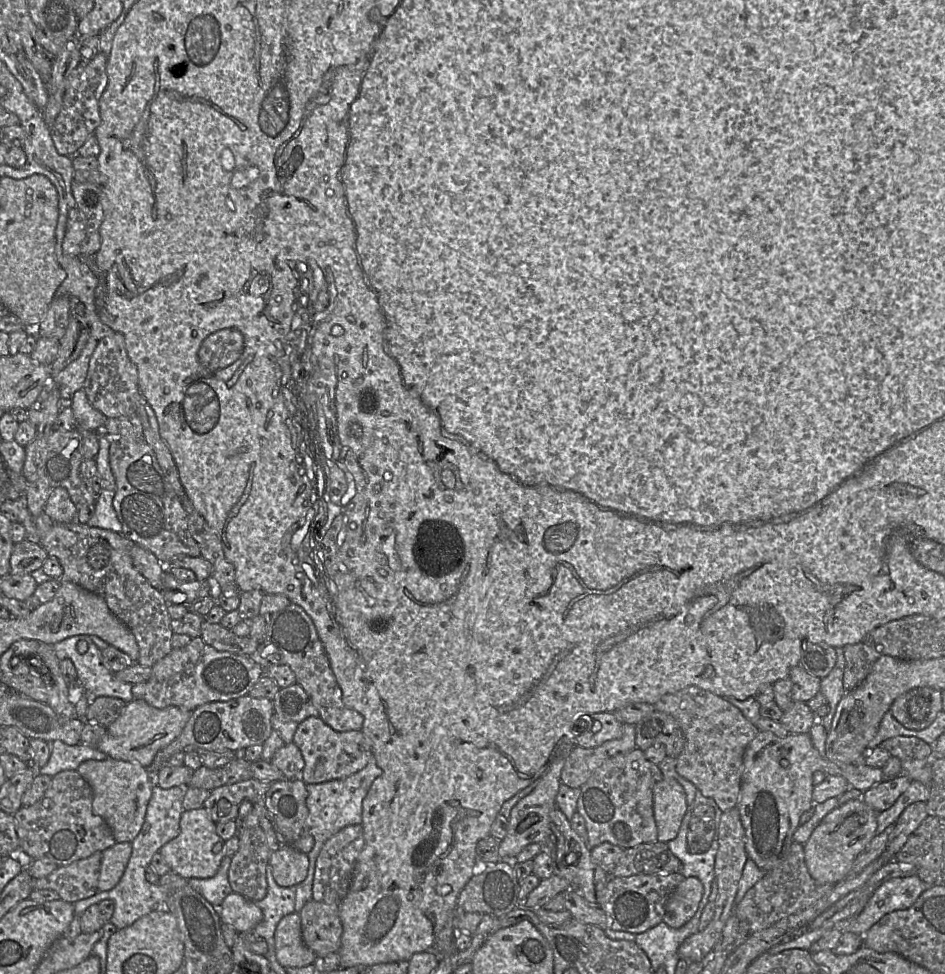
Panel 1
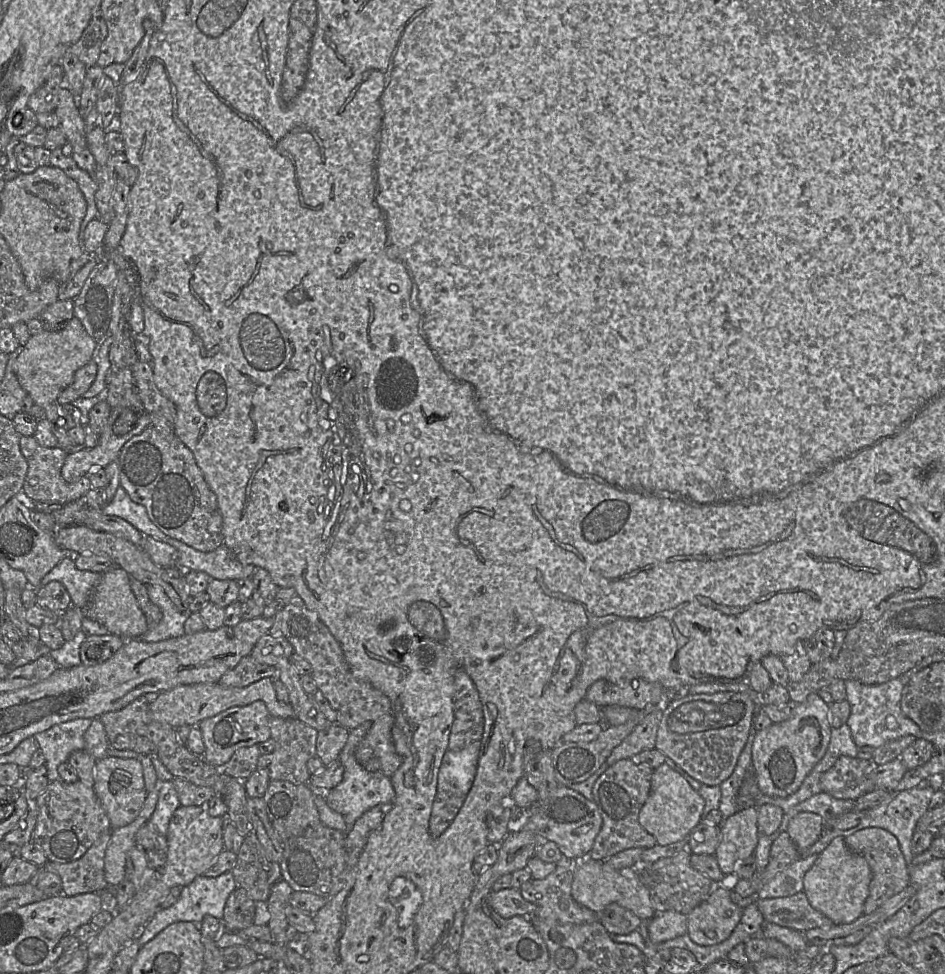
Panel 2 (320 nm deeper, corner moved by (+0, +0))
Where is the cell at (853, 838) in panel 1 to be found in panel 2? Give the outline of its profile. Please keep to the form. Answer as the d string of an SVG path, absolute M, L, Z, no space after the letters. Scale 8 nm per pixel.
M837 836L818 855L803 879L803 892L810 905L835 925L850 924L863 915L872 872L867 860L848 848L845 837Z

